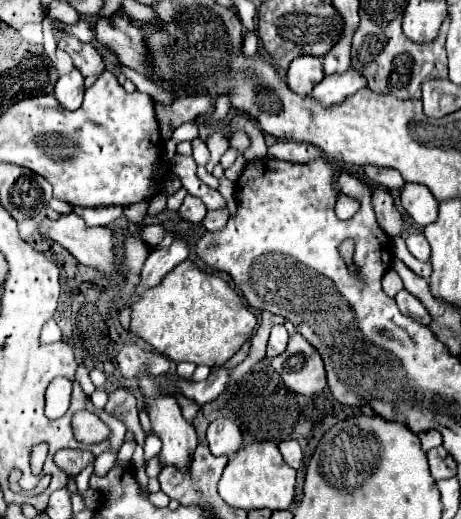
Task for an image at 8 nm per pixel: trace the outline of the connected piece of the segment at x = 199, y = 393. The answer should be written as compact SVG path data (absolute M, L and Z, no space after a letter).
M216 369L208 375L208 379L200 383L186 383L184 379L176 379L176 385L182 389L182 393L190 399L194 399L198 405L204 405L212 399L216 399L228 385L232 369Z

